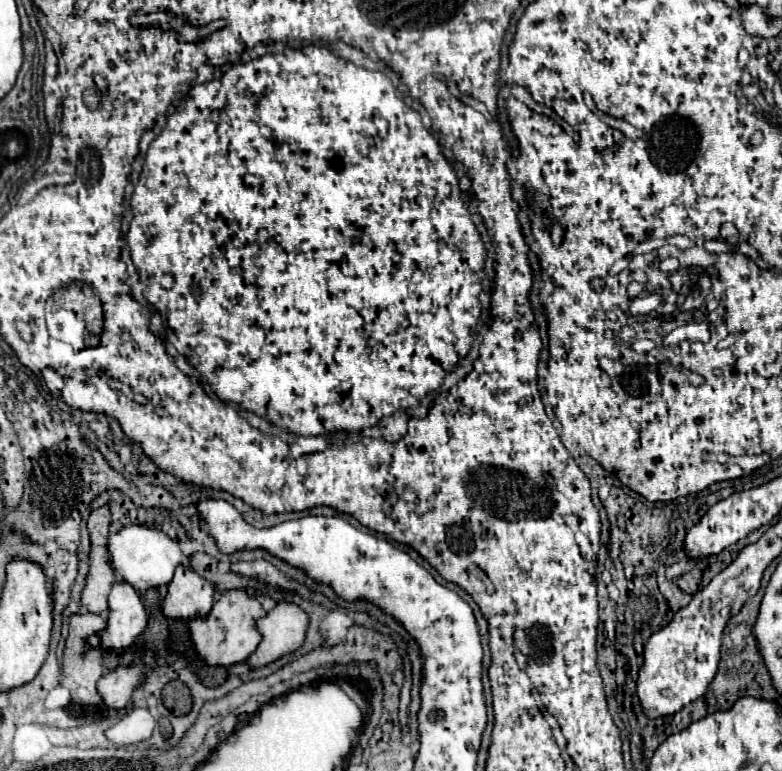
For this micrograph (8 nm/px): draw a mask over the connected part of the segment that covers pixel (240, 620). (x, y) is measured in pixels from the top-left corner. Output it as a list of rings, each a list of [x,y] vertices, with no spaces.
[[[228,590],[220,596],[220,600],[214,602],[208,616],[198,616],[190,620],[190,632],[192,642],[196,646],[196,652],[210,664],[210,666],[232,666],[238,662],[244,662],[260,644],[260,632],[256,628],[256,620],[264,614],[262,604],[254,594],[248,594],[246,590]]]

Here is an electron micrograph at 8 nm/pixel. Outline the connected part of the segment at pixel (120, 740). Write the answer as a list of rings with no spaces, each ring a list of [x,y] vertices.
[[[132,708],[104,734],[116,746],[128,746],[128,744],[138,744],[142,740],[148,740],[152,736],[154,726],[156,726],[156,720],[152,718],[152,714],[148,710]]]

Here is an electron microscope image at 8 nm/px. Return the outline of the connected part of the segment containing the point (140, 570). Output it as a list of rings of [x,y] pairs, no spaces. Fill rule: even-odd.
[[[132,524],[122,528],[120,532],[110,536],[108,550],[112,556],[114,570],[122,576],[122,580],[130,582],[136,590],[144,592],[152,586],[162,586],[172,580],[174,568],[178,564],[190,564],[188,558],[180,552],[180,546],[176,540],[172,540],[166,532],[162,532],[156,526],[144,526],[144,524]]]

